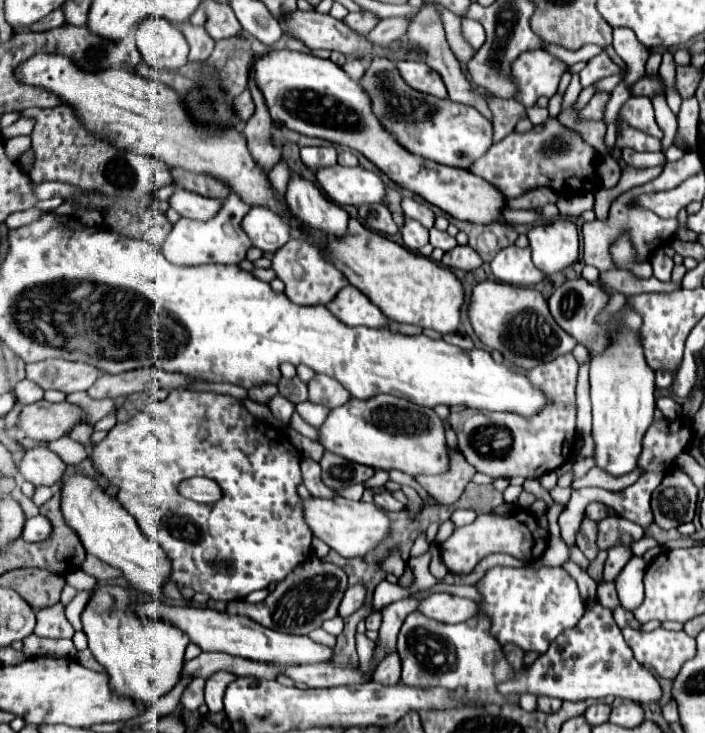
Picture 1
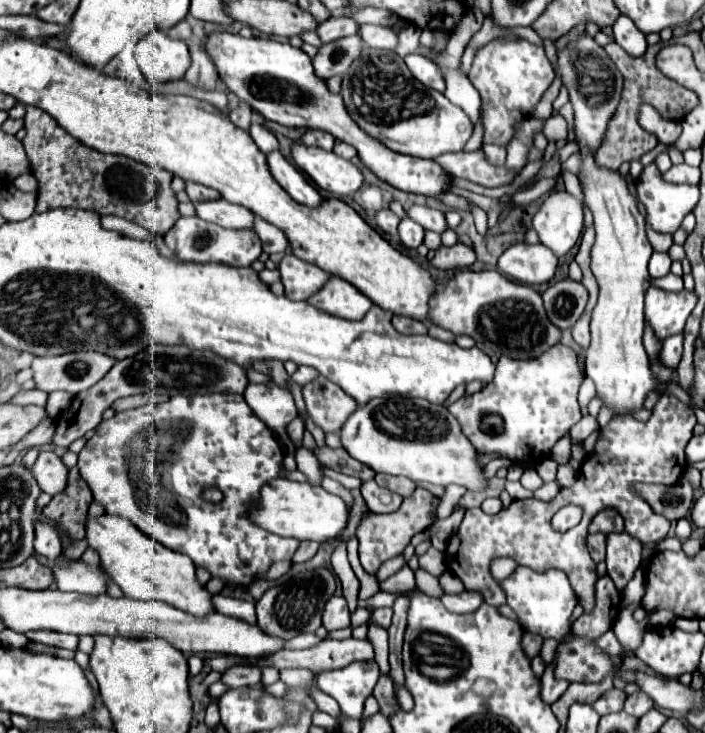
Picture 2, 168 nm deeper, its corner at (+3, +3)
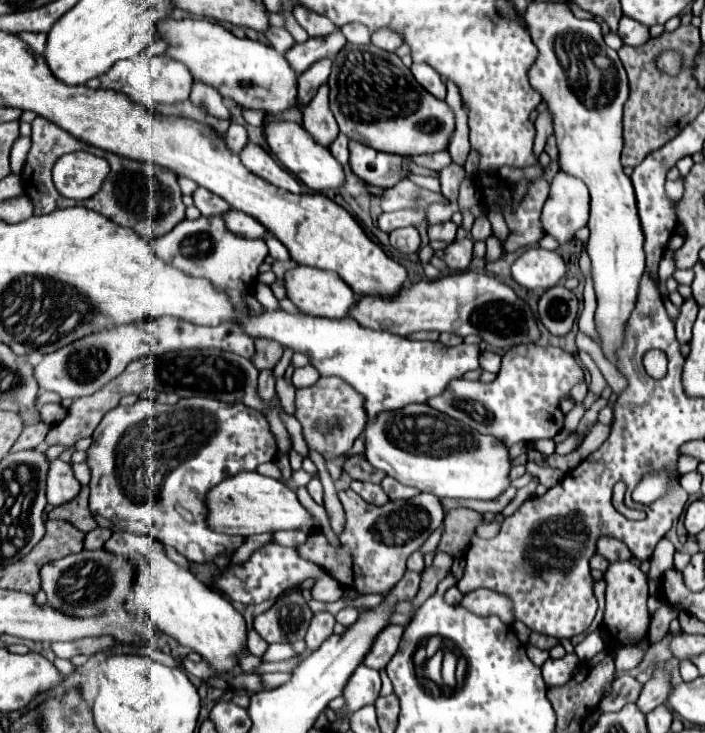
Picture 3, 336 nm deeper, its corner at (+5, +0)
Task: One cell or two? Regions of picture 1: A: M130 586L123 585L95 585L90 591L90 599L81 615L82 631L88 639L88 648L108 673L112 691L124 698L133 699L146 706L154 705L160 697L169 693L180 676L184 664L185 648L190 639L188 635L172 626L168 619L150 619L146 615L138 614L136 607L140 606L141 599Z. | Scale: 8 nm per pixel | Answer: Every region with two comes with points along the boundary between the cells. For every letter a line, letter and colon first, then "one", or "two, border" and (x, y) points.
A: one

